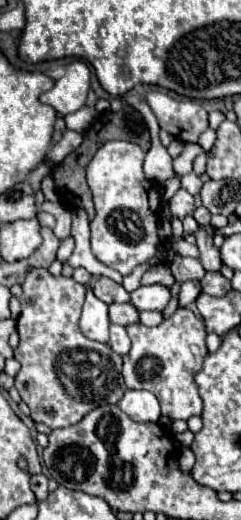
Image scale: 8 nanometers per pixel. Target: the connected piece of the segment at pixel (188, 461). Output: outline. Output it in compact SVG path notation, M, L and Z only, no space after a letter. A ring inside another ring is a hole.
M190 448L183 449L178 458L178 462L180 463L180 469L182 469L182 471L185 473L190 472L195 463L193 451Z

